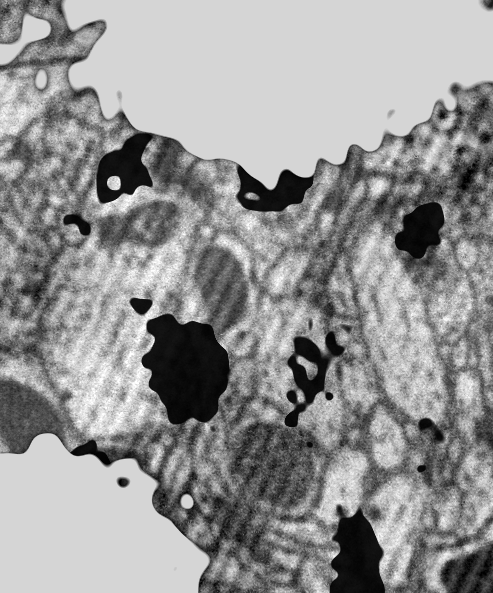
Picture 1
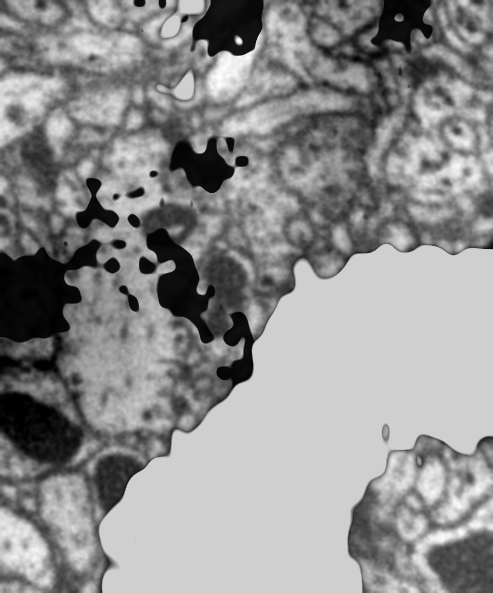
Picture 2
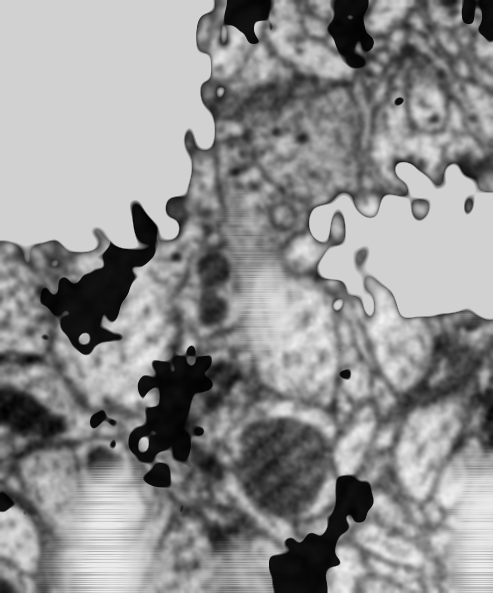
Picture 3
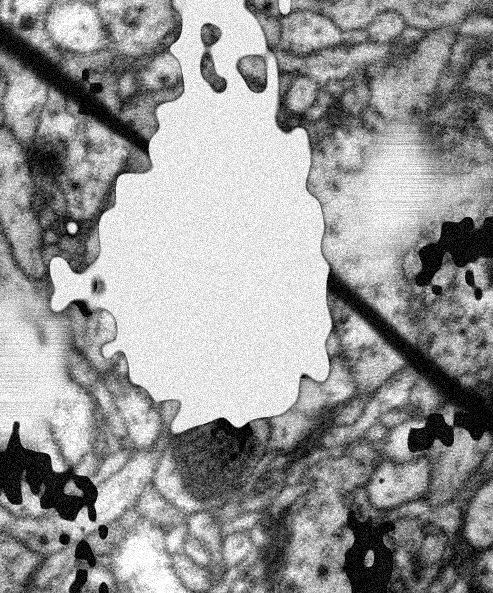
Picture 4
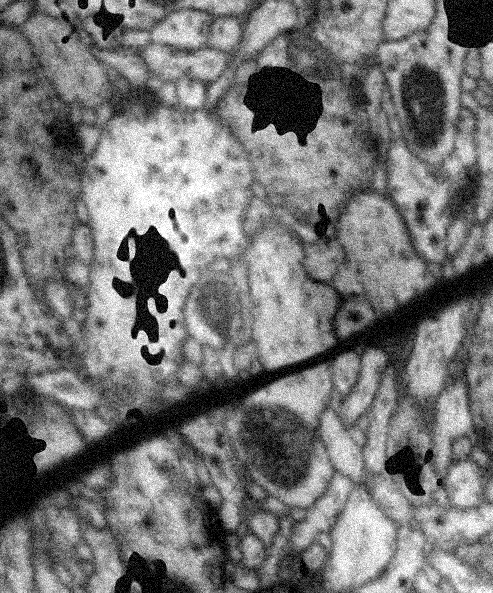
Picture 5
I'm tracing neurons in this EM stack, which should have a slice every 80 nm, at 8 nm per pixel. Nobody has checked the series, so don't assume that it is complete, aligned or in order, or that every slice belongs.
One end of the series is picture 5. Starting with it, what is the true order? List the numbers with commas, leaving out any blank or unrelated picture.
5, 4, 3, 2, 1

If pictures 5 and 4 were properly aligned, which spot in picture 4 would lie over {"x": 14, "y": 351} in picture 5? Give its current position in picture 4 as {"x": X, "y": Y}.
{"x": 472, "y": 351}

